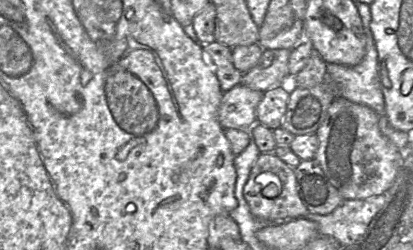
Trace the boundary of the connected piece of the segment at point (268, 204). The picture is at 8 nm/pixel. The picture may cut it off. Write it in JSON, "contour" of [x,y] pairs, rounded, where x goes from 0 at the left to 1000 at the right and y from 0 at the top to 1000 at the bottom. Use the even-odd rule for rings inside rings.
{"contour":[[[632,612],[613,660],[600,724],[588,748],[588,780],[603,816],[608,852],[625,876],[668,896],[719,872],[736,872],[748,856],[746,836],[729,804],[722,776],[722,744],[714,700],[714,672],[707,672],[685,648],[663,612]],[[637,692],[659,692],[668,700],[683,744],[680,772],[659,796],[637,784],[637,752],[654,732],[644,704],[627,704]]]}

